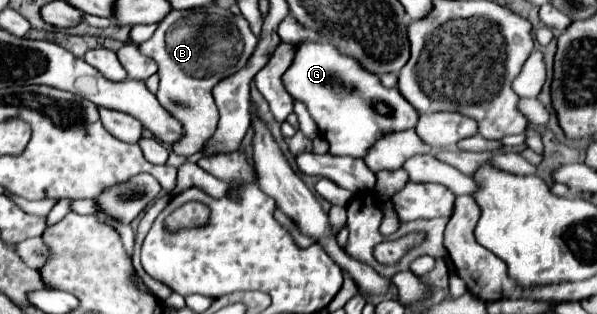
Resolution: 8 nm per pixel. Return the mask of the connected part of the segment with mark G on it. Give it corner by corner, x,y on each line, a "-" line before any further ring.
299,44
293,64
283,74
283,84
295,100
307,106
321,136
329,142
329,152
335,156
363,158
383,134
411,130
419,120
417,110
397,88
385,88
379,76
363,70
357,60
341,56
329,44

